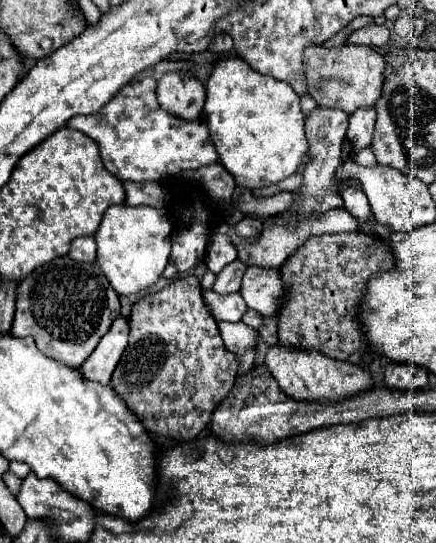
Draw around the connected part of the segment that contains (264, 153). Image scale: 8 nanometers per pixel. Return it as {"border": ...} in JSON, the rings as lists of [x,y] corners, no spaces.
{"border":[[[239,57],[219,59],[205,83],[205,95],[203,121],[209,127],[221,163],[239,187],[267,187],[299,169],[309,145],[303,131],[299,95],[289,83],[253,71]]]}

